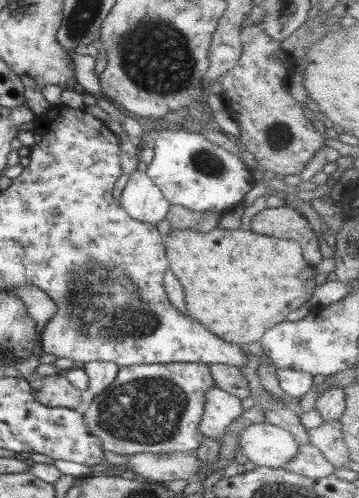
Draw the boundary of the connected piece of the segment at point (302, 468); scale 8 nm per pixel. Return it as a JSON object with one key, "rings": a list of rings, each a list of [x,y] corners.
{"rings":[[[310,443],[299,445],[298,456],[286,463],[284,469],[311,479],[321,479],[337,473],[324,454]]]}

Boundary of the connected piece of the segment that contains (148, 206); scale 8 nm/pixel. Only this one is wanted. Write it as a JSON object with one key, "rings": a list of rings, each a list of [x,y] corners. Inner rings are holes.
{"rings":[[[136,169],[122,192],[120,206],[133,220],[156,225],[167,218],[172,205],[164,199],[160,188]]]}

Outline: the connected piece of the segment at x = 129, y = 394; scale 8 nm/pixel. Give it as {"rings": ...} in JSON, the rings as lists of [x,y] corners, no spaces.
{"rings":[[[134,364],[119,367],[114,382],[94,398],[83,417],[88,428],[102,440],[104,452],[109,451],[122,456],[142,452],[158,455],[169,452],[195,452],[206,437],[199,429],[199,424],[207,403],[207,390],[214,387],[215,382],[207,364]]]}

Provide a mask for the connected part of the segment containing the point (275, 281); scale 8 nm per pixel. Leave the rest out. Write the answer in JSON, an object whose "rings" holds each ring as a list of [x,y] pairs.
{"rings":[[[216,228],[211,232],[192,232],[192,230],[174,230],[172,229],[170,234],[167,235],[166,240],[166,256],[170,258],[169,270],[174,272],[174,276],[180,280],[180,284],[184,286],[184,292],[186,292],[186,306],[188,306],[188,314],[186,316],[193,320],[198,320],[199,324],[206,327],[210,332],[213,332],[218,338],[239,346],[246,346],[250,342],[258,342],[262,335],[276,324],[286,321],[286,317],[291,312],[299,309],[304,303],[308,302],[313,295],[314,289],[317,287],[314,276],[316,276],[315,270],[312,266],[304,260],[302,246],[294,240],[278,239],[262,234],[251,232],[251,230],[243,229],[220,229]]]}

